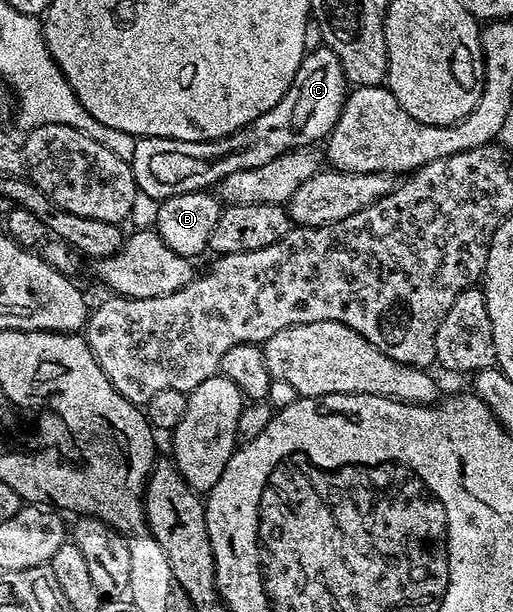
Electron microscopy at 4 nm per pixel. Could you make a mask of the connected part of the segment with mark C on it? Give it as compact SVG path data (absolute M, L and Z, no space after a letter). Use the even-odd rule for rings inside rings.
M319 45L317 49L308 50L304 55L293 81L287 92L261 117L257 117L249 125L245 125L232 135L224 139L217 139L209 143L194 143L193 141L177 141L165 137L143 137L138 140L135 152L129 155L131 172L135 178L136 188L143 191L154 201L162 201L169 197L177 197L194 191L205 191L214 188L225 177L229 177L238 171L245 169L257 169L261 165L269 165L282 155L288 155L290 151L302 151L314 148L314 143L322 144L331 134L331 130L337 125L337 121L343 112L343 106L347 103L349 84L345 77L345 69L333 53L333 49Z

